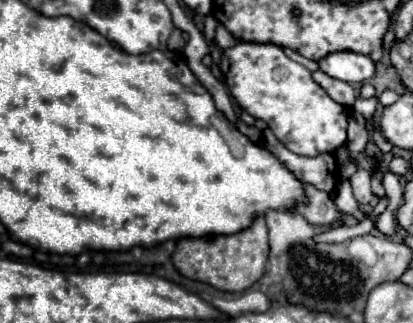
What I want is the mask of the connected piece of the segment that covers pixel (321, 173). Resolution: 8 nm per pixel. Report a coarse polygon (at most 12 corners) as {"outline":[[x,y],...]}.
{"outline":[[270,130],[264,148],[300,182],[334,194],[334,154],[294,154]]}

